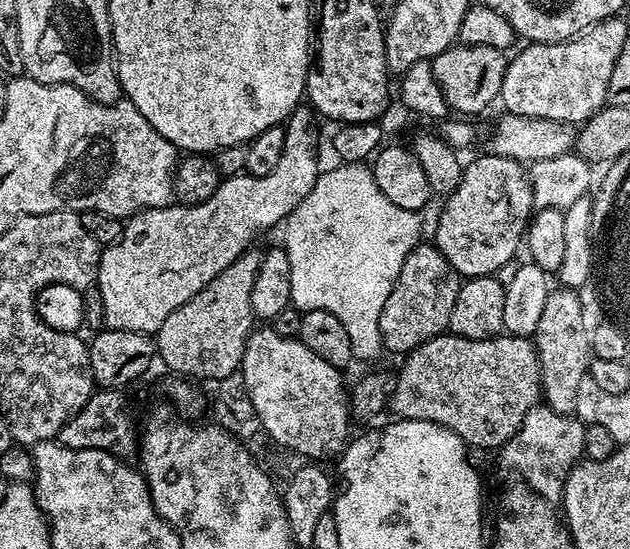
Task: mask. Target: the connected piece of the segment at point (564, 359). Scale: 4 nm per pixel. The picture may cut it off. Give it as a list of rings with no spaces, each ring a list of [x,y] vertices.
[[[559,287],[547,296],[534,343],[541,364],[542,388],[545,403],[560,414],[573,415],[576,393],[580,381],[588,376],[592,351],[589,342],[589,325],[586,326],[584,306],[575,289]]]

